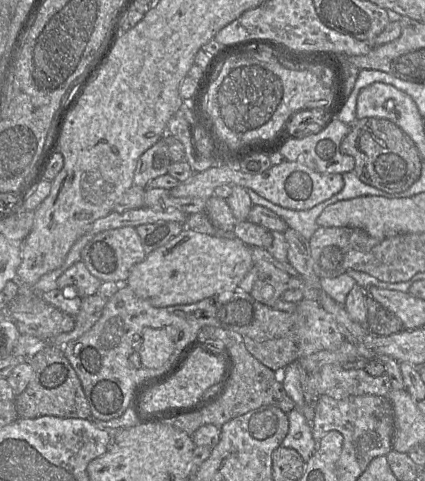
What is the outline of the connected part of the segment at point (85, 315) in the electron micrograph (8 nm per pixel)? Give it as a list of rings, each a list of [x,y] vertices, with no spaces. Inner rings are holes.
[[[97,293],[83,298],[79,312],[75,316],[74,329],[53,337],[48,340],[48,344],[62,348],[69,341],[75,340],[89,331],[101,317],[108,300]]]

